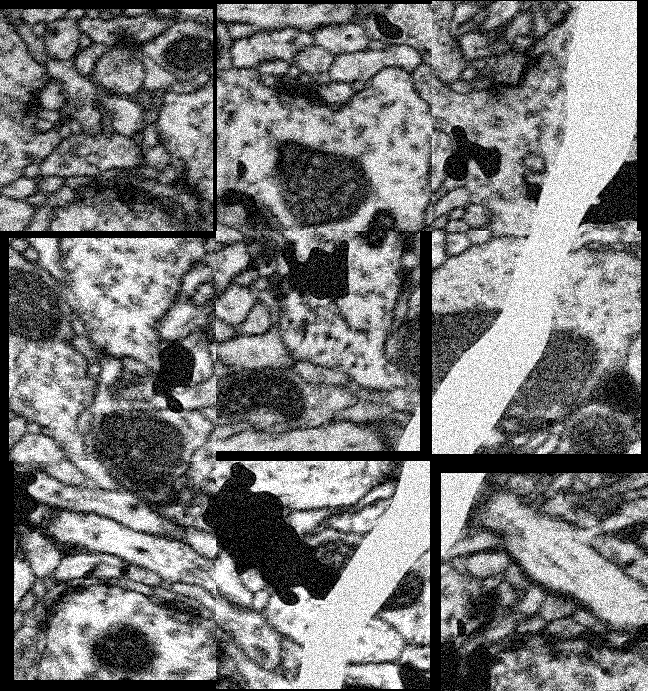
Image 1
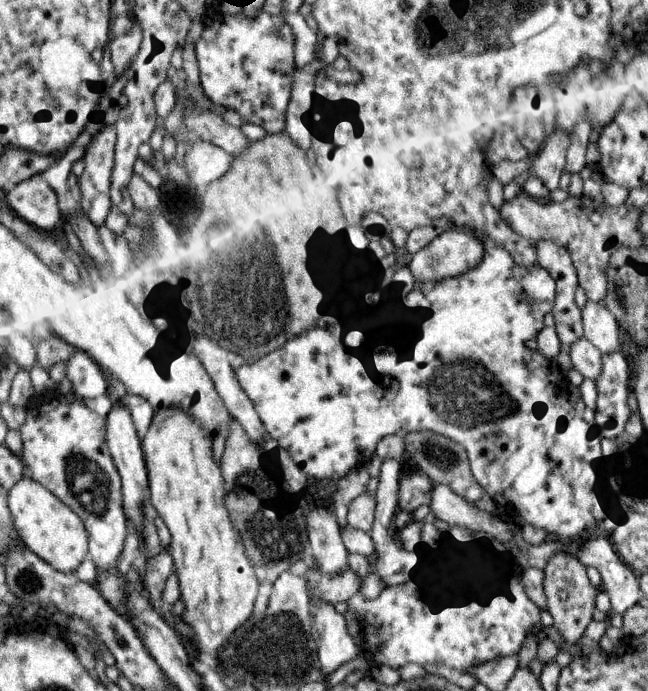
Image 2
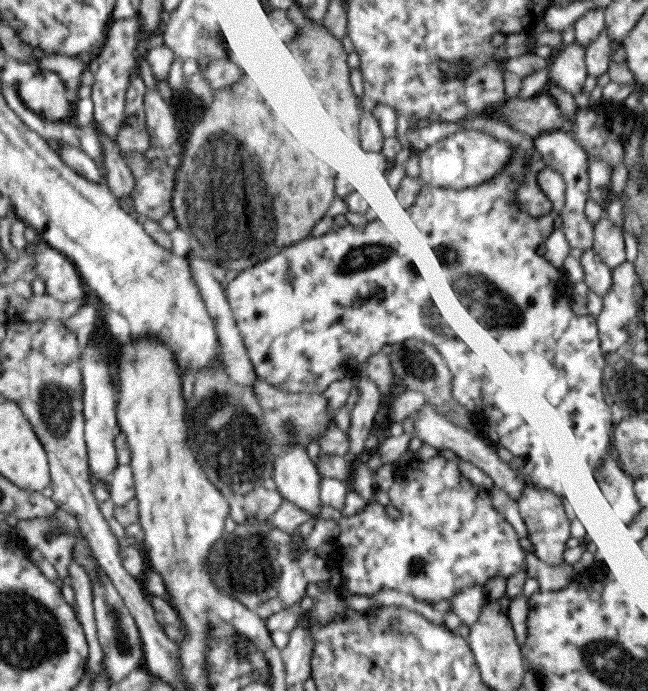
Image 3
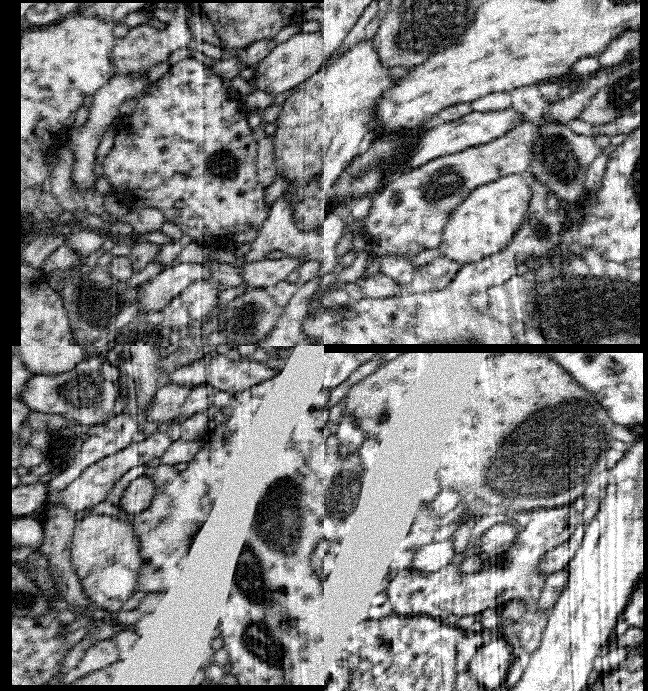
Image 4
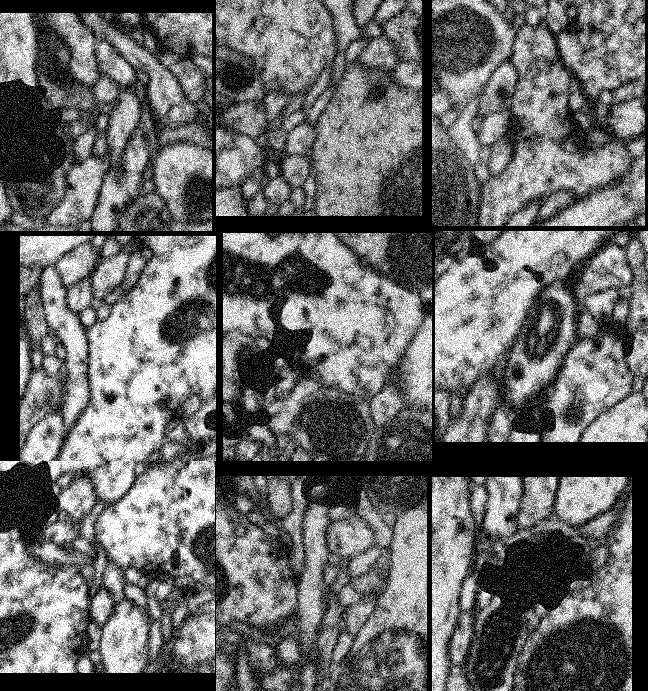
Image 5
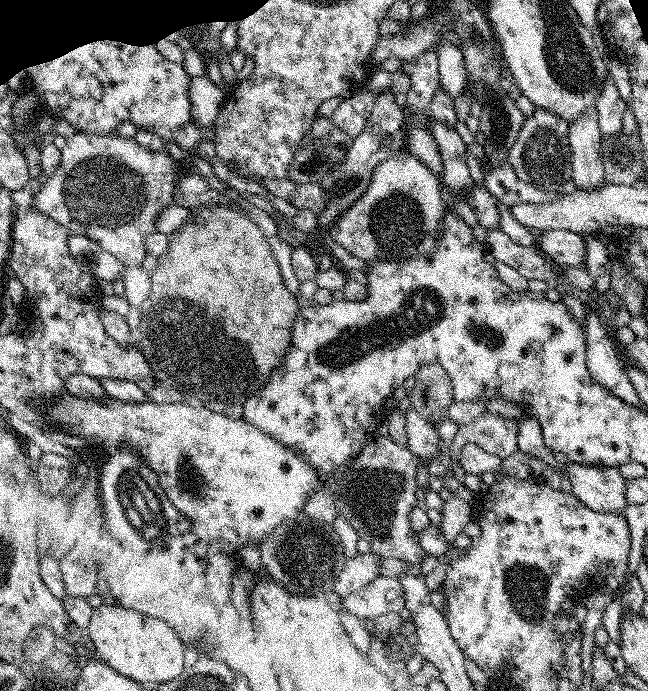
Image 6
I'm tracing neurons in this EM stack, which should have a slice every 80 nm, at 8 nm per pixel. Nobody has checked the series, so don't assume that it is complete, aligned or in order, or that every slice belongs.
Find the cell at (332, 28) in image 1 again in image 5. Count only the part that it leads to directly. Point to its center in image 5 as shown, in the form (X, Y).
(80, 263)

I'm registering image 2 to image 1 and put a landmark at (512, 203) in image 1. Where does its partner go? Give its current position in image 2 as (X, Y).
(379, 194)

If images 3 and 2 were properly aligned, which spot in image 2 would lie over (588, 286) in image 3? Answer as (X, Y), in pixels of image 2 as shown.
(584, 378)

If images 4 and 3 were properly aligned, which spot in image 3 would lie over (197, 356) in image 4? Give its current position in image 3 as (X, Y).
(645, 296)

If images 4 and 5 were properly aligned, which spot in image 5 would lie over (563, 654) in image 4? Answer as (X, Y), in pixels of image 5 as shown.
(633, 192)

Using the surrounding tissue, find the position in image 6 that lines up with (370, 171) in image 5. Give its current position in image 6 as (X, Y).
(230, 292)

